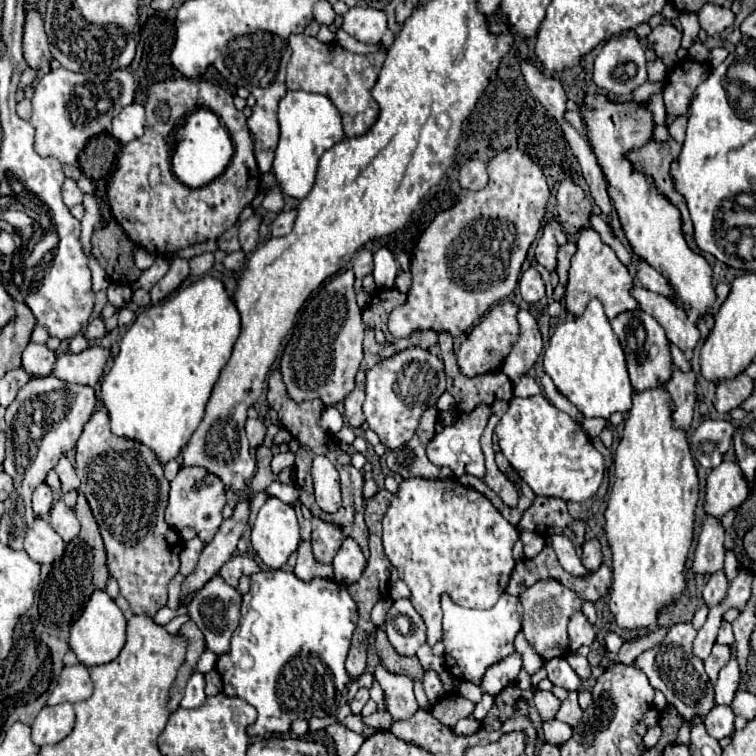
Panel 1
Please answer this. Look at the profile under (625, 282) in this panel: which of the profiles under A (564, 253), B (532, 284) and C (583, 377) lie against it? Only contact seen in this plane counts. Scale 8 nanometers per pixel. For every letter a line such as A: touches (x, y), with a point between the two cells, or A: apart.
A: touches (570, 261)
B: apart
C: touches (587, 304)

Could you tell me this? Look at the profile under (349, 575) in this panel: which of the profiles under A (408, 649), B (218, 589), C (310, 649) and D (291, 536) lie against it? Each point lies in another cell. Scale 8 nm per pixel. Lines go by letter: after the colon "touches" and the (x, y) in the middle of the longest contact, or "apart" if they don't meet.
A: apart
B: apart
C: touches (340, 583)
D: apart

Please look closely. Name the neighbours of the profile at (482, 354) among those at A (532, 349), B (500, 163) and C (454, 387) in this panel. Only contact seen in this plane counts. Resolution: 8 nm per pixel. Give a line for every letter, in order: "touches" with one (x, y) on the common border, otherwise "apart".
A: touches (514, 341)
B: touches (486, 313)
C: touches (474, 375)

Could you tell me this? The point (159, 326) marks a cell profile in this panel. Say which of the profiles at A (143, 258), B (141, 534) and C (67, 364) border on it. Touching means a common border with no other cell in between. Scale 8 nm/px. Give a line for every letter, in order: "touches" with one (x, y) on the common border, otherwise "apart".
A: apart
B: touches (129, 438)
C: touches (107, 366)

